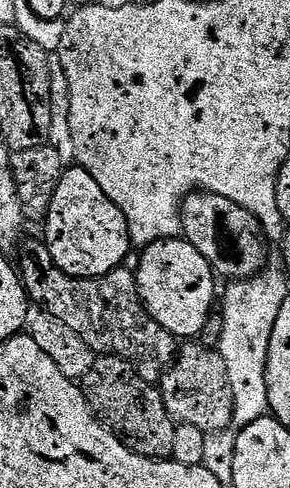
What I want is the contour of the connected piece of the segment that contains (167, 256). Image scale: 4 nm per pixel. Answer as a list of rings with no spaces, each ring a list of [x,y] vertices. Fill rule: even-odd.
[[[184,237],[176,239],[160,239],[157,243],[144,248],[140,252],[141,264],[135,268],[137,276],[137,288],[141,294],[143,305],[147,309],[147,313],[155,321],[159,321],[159,325],[163,325],[163,329],[167,329],[167,333],[173,335],[177,341],[193,341],[198,338],[197,335],[209,323],[209,314],[214,314],[215,303],[213,307],[213,294],[216,293],[217,287],[213,284],[215,272],[209,266],[209,262],[203,257],[203,253],[199,253],[199,249],[195,249],[195,245],[191,245]]]

